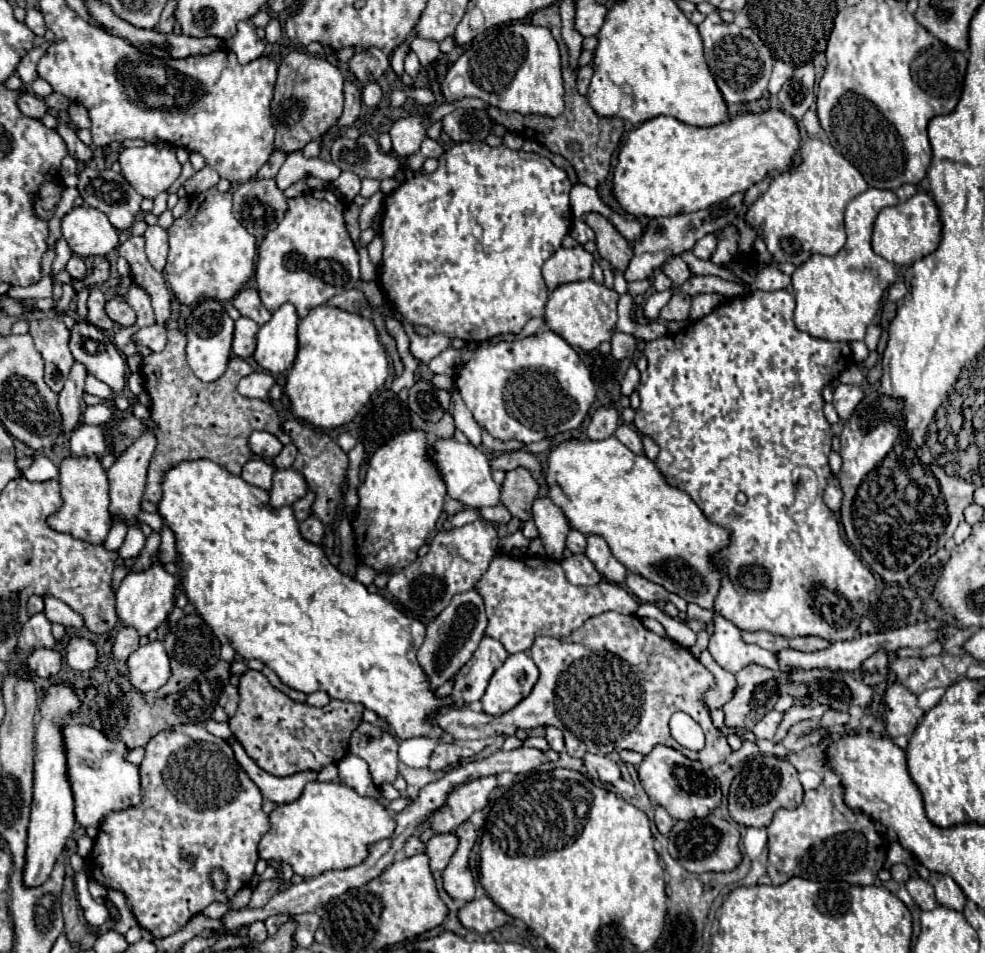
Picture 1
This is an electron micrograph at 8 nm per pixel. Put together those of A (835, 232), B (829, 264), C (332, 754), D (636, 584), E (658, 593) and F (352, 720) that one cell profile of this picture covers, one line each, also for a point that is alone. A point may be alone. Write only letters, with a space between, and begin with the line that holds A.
A
B
C F
D E

